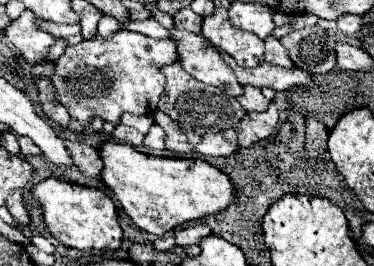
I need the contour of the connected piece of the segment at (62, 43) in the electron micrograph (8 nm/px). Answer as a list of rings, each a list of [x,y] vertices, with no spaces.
[[[56,38],[54,44],[49,49],[49,54],[47,54],[45,60],[48,62],[55,62],[61,54],[63,54],[67,43],[64,38]]]

